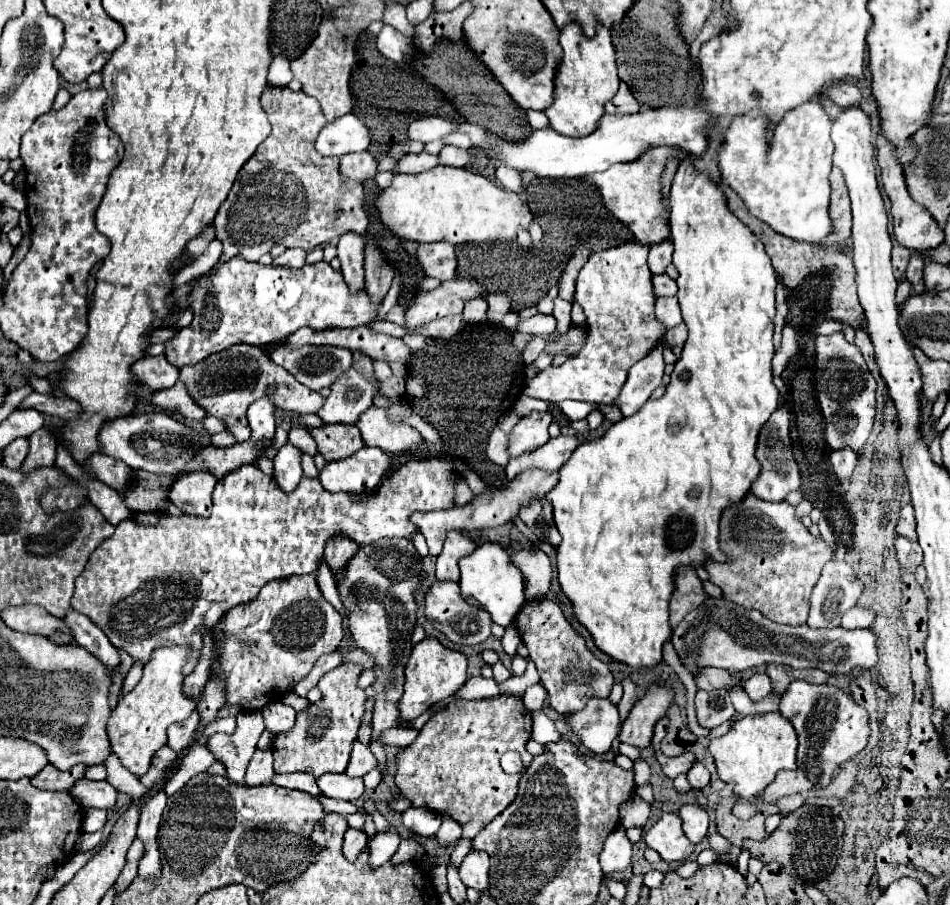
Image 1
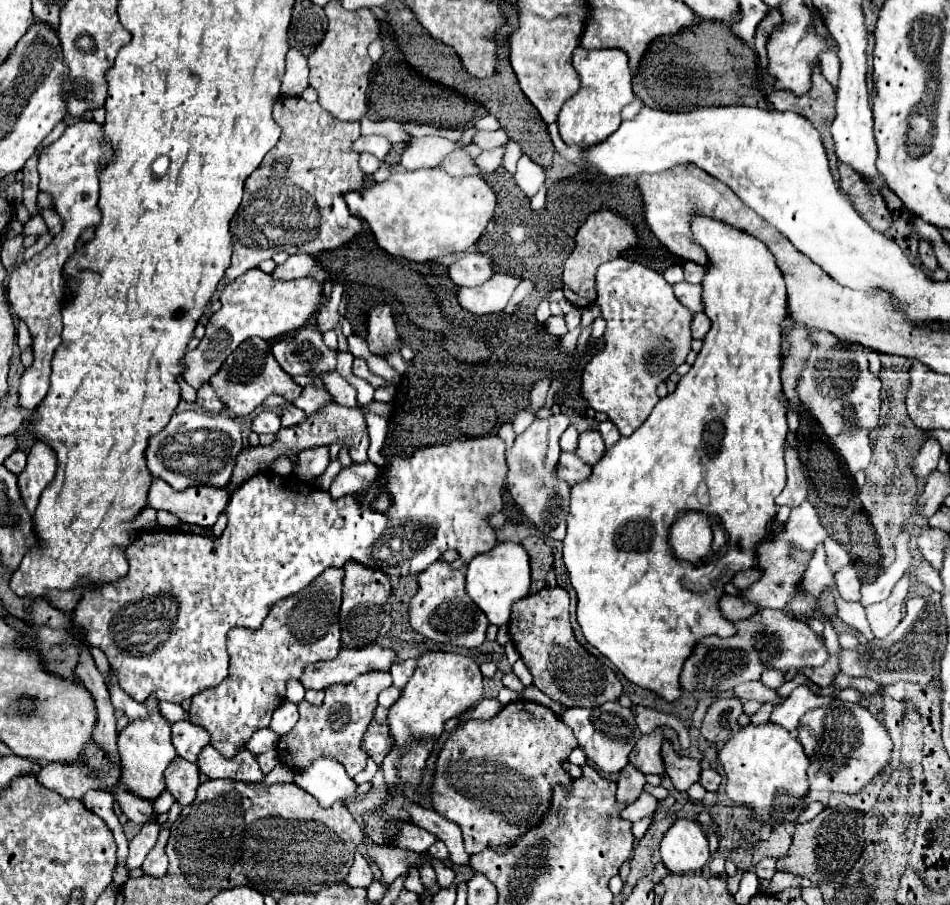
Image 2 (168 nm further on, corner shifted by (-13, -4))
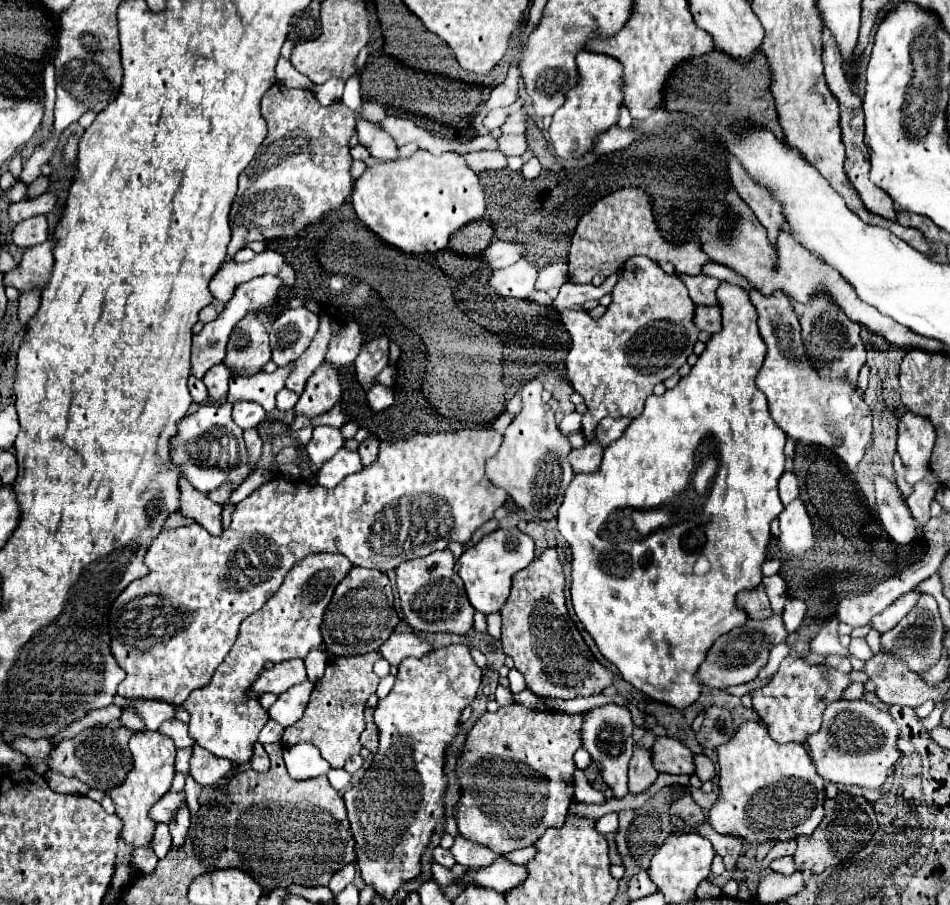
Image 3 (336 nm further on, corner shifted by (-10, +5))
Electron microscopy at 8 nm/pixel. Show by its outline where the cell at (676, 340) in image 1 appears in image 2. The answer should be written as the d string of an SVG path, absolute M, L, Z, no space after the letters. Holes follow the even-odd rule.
M696 313L692 319L692 339L704 339L710 329L710 319L704 313Z

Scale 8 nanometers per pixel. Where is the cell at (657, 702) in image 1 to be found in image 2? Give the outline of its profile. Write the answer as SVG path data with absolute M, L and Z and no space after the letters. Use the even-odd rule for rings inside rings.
M662 727L654 729L648 735L642 735L636 743L636 747L632 749L630 761L642 771L642 773L656 773L662 775L664 773L664 763L662 763L662 755L660 755L660 747L662 747L664 735L662 735Z

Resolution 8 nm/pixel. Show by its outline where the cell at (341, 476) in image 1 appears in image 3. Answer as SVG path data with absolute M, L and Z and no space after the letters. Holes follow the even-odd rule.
M341 448L333 458L329 458L317 472L317 482L325 488L335 488L345 476L355 474L363 468L359 452Z

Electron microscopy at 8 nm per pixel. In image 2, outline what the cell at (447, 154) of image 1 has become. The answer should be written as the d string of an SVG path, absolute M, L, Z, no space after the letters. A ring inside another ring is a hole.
M502 149L482 151L478 157L474 157L474 163L480 167L480 173L492 173L502 167Z

